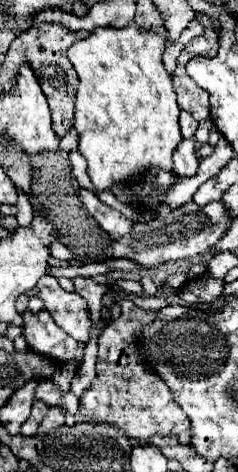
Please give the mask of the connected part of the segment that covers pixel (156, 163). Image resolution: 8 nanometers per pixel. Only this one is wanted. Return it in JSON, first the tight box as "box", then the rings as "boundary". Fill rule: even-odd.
{"box":[68,22,182,192],"boundary":[[[134,22],[126,28],[96,28],[86,40],[74,42],[68,48],[68,58],[74,64],[80,86],[76,92],[76,118],[74,128],[80,136],[78,152],[88,162],[88,176],[94,184],[94,192],[110,192],[118,184],[138,184],[152,170],[174,170],[172,154],[180,146],[182,134],[178,126],[178,102],[172,88],[170,74],[162,64],[164,38],[152,32],[142,32]]]}

